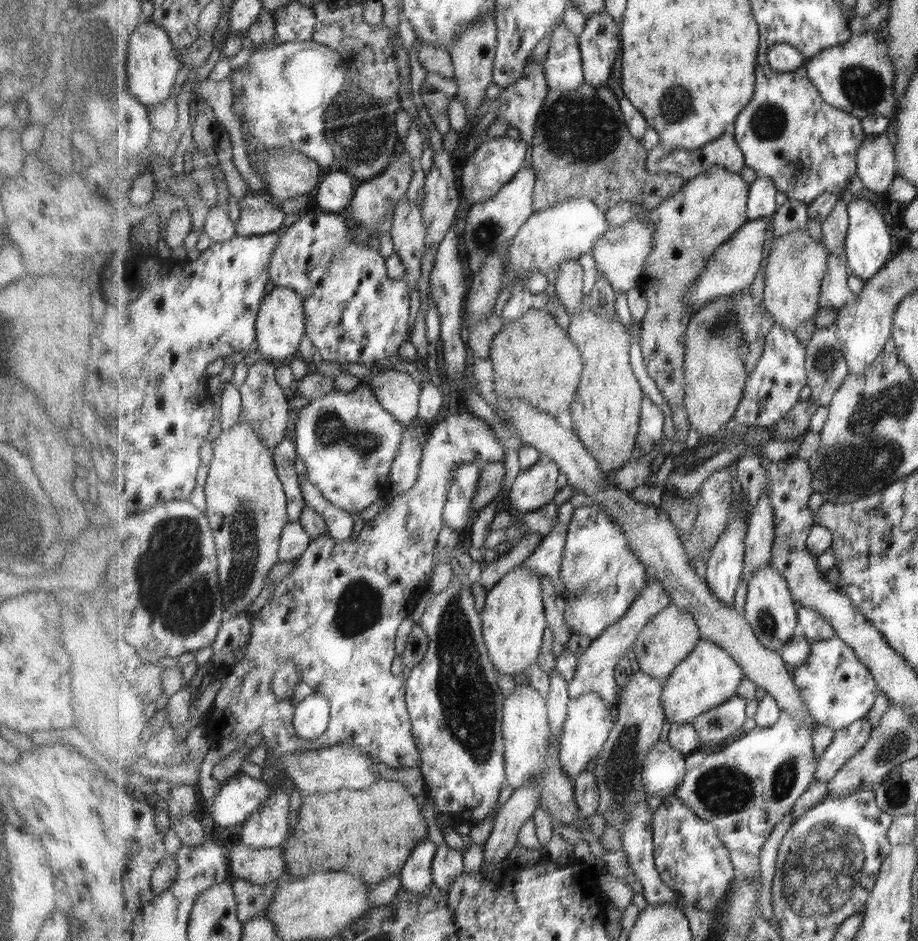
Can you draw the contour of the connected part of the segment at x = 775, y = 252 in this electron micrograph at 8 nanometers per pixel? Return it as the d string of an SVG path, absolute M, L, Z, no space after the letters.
M804 226L802 229L793 230L791 232L785 233L785 235L781 235L777 241L773 242L771 245L770 255L768 256L768 263L764 268L764 276L765 276L765 285L764 285L764 306L766 309L774 316L774 322L780 324L785 330L789 332L795 332L803 322L807 322L807 320L814 320L815 314L819 312L820 307L820 296L822 295L822 282L827 274L828 264L827 261L830 258L830 252L826 245L823 243L819 243L819 241L815 240L815 238L811 237L811 234L807 231L807 228Z

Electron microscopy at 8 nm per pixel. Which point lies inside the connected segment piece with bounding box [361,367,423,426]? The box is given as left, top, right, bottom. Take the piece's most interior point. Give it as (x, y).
(399, 393)

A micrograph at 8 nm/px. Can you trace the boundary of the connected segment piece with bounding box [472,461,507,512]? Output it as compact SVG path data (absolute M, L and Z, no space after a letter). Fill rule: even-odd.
M491 462L484 466L477 484L478 491L472 500L472 510L478 512L492 505L503 486L504 478L507 478L504 462Z

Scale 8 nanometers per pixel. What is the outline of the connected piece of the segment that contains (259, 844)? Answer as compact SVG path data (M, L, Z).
M284 786L273 787L274 793L251 819L242 825L239 833L240 842L251 848L277 848L285 844L289 832L289 793Z

